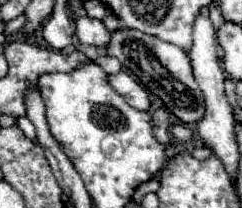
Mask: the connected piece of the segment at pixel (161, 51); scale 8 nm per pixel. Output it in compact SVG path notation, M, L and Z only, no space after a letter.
M123 27L123 29L111 33L111 43L109 43L107 55L117 57L123 63L123 67L127 71L131 71L143 85L147 85L147 89L153 95L157 95L165 103L165 107L177 119L181 119L185 125L191 125L191 123L197 123L203 119L205 97L203 97L203 91L199 89L195 77L193 77L191 59L181 47L177 47L173 43L159 41L153 35Z

